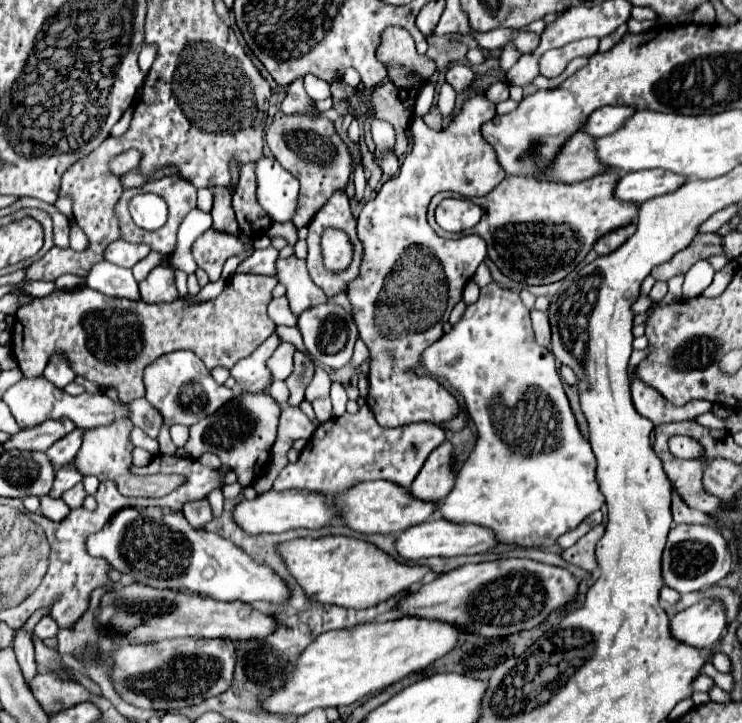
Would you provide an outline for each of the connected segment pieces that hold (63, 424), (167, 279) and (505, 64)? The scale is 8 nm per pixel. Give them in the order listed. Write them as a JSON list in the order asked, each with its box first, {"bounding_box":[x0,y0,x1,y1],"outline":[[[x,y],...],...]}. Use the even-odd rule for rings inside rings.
[{"bounding_box":[5,420,75,452],"outline":[[[45,420],[43,424],[39,424],[35,428],[25,429],[19,434],[15,434],[5,446],[19,448],[19,450],[45,452],[53,442],[67,436],[73,428],[75,428],[75,424],[71,424],[71,420]]]},{"bounding_box":[139,266,177,304],"outline":[[[157,266],[143,282],[139,282],[139,292],[145,302],[159,304],[159,302],[171,302],[177,300],[177,288],[175,288],[175,278],[173,278],[173,268]]]},{"bounding_box":[499,46,519,70],"outline":[[[507,46],[507,48],[501,50],[499,62],[501,62],[501,68],[503,68],[503,70],[509,70],[517,60],[519,60],[519,52],[517,52],[513,46]]]}]

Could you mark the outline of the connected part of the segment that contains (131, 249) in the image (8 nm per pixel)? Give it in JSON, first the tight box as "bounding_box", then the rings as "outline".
{"bounding_box":[105,240,151,268],"outline":[[[115,240],[109,244],[109,248],[105,248],[105,260],[115,262],[117,266],[123,266],[123,268],[133,268],[149,252],[151,248],[147,244],[131,244],[125,240]]]}

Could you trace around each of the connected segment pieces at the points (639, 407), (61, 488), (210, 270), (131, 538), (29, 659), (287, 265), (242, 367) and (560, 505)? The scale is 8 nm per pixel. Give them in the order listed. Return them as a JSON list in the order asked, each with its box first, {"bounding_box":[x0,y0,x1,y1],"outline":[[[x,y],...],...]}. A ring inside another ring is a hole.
[{"bounding_box":[631,380,713,426],"outline":[[[633,380],[631,382],[631,400],[635,410],[649,418],[655,426],[667,424],[667,422],[679,422],[679,420],[693,420],[705,412],[711,412],[713,404],[707,400],[692,400],[685,406],[673,406],[663,396],[649,388],[647,384]]]},{"bounding_box":[51,462,83,498],"outline":[[[71,462],[71,464],[67,464],[67,468],[59,468],[57,470],[57,474],[55,474],[55,484],[53,484],[53,488],[51,488],[51,496],[53,498],[61,498],[61,494],[65,492],[65,490],[69,490],[69,488],[73,488],[77,482],[81,482],[83,480],[83,476],[81,476],[81,472],[75,468],[75,462]]]},{"bounding_box":[191,228,243,280],"outline":[[[209,228],[203,236],[199,236],[193,246],[191,254],[199,268],[203,268],[209,274],[209,280],[219,280],[221,268],[227,258],[239,254],[243,250],[243,242],[235,234],[227,232],[215,232],[215,228]]]},{"bounding_box":[87,508,289,604],"outline":[[[123,508],[101,532],[89,536],[87,550],[105,558],[115,570],[129,574],[135,582],[155,588],[191,590],[229,602],[267,600],[279,604],[289,596],[287,584],[269,566],[257,564],[219,534],[203,528],[195,530],[183,512],[171,512],[169,508]]]},{"bounding_box":[13,628,37,680],"outline":[[[19,628],[13,638],[13,650],[15,650],[17,662],[21,666],[23,678],[31,680],[37,672],[37,664],[35,664],[35,656],[33,656],[33,634]]]},{"bounding_box":[277,256,327,316],"outline":[[[297,256],[277,260],[277,280],[287,288],[287,298],[295,316],[315,304],[327,302],[325,292],[311,280],[305,268],[305,260],[299,260]]]},{"bounding_box":[231,334,281,392],"outline":[[[277,334],[269,336],[251,356],[239,360],[231,368],[231,376],[237,380],[237,384],[245,392],[261,392],[261,390],[269,388],[271,374],[269,374],[269,368],[267,368],[267,360],[271,358],[271,354],[279,346],[279,342],[281,340],[277,338]]]},{"bounding_box":[423,282,605,548],"outline":[[[491,282],[487,286],[481,288],[481,296],[475,304],[467,306],[463,318],[459,320],[459,324],[453,326],[453,330],[449,334],[445,334],[441,340],[437,340],[433,346],[429,346],[423,354],[423,368],[427,374],[431,374],[433,378],[437,380],[447,380],[447,384],[451,386],[451,390],[457,394],[461,394],[461,398],[465,400],[465,406],[467,406],[467,412],[471,416],[471,420],[475,422],[477,426],[477,444],[473,448],[473,452],[469,454],[469,458],[465,460],[465,464],[461,466],[461,470],[457,472],[457,478],[455,478],[455,484],[453,484],[453,490],[447,494],[447,498],[437,506],[437,512],[441,512],[441,518],[449,520],[449,522],[455,522],[455,524],[477,524],[477,526],[483,526],[483,528],[489,528],[493,530],[495,538],[501,542],[501,544],[515,544],[515,546],[529,546],[529,548],[547,548],[547,546],[553,546],[557,542],[559,536],[563,536],[565,532],[573,530],[579,522],[583,522],[589,514],[597,512],[605,498],[597,486],[597,480],[595,480],[595,456],[591,452],[591,444],[581,436],[579,428],[577,428],[577,422],[575,422],[575,416],[569,408],[569,400],[565,396],[565,390],[563,390],[563,382],[561,382],[561,376],[557,372],[557,366],[555,366],[555,358],[551,354],[549,348],[543,348],[535,342],[533,338],[533,328],[531,328],[531,318],[529,318],[529,310],[523,306],[521,298],[517,292],[511,292],[511,290],[503,290],[499,284]]]}]

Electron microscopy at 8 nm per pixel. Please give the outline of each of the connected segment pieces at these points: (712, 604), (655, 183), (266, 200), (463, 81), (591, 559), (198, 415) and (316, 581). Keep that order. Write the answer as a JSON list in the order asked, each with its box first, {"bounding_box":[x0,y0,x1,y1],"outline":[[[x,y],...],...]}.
[{"bounding_box":[669,600,725,650],"outline":[[[701,600],[675,614],[669,622],[673,640],[699,650],[709,650],[715,642],[719,642],[725,628],[725,612],[719,600]]]},{"bounding_box":[615,170,687,206],"outline":[[[651,170],[651,172],[631,172],[623,174],[615,186],[615,198],[621,202],[631,202],[641,206],[643,202],[669,194],[677,190],[687,178],[673,174],[673,172],[663,172],[663,170]]]},{"bounding_box":[255,156,299,222],"outline":[[[261,156],[255,164],[257,202],[273,222],[291,220],[297,208],[299,180],[287,172],[273,156]]]},{"bounding_box":[445,64,475,92],"outline":[[[455,64],[455,66],[451,66],[448,69],[445,79],[457,92],[465,92],[473,84],[475,74],[473,74],[473,70],[469,66]]]},{"bounding_box":[563,524,605,572],"outline":[[[599,524],[595,526],[591,532],[587,532],[575,546],[571,546],[569,550],[563,550],[563,558],[587,572],[595,572],[597,570],[597,560],[595,560],[595,544],[597,540],[603,536],[605,526]]]},{"bounding_box":[145,350,235,454],"outline":[[[179,350],[179,352],[171,352],[167,356],[161,356],[155,364],[147,366],[145,368],[145,388],[147,388],[145,398],[159,412],[163,412],[163,418],[165,418],[165,424],[163,424],[161,434],[157,438],[163,454],[169,454],[167,452],[169,426],[173,426],[173,424],[185,424],[185,426],[197,424],[205,416],[219,410],[225,402],[235,398],[235,394],[227,386],[221,386],[213,380],[211,372],[199,360],[199,356],[195,356],[193,352],[187,352],[187,350]]]},{"bounding_box":[277,536,429,608],"outline":[[[349,536],[295,538],[279,544],[277,550],[289,574],[297,580],[303,592],[311,596],[311,600],[343,608],[375,606],[399,592],[409,590],[429,572],[427,566],[399,564],[397,560],[381,552],[377,546]]]}]

